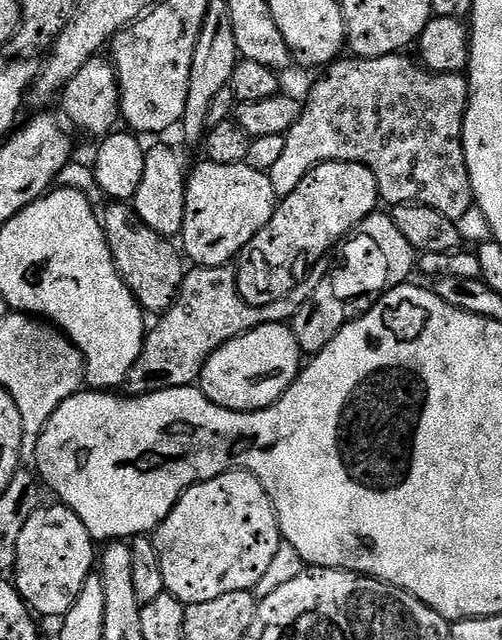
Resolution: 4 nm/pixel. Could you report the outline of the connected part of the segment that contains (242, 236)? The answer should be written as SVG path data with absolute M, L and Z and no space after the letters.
M202 163L192 172L190 169L186 177L187 197L181 248L192 265L216 268L222 264L230 265L243 247L266 226L269 218L273 218L277 197L268 173L253 170L247 164L221 166Z

